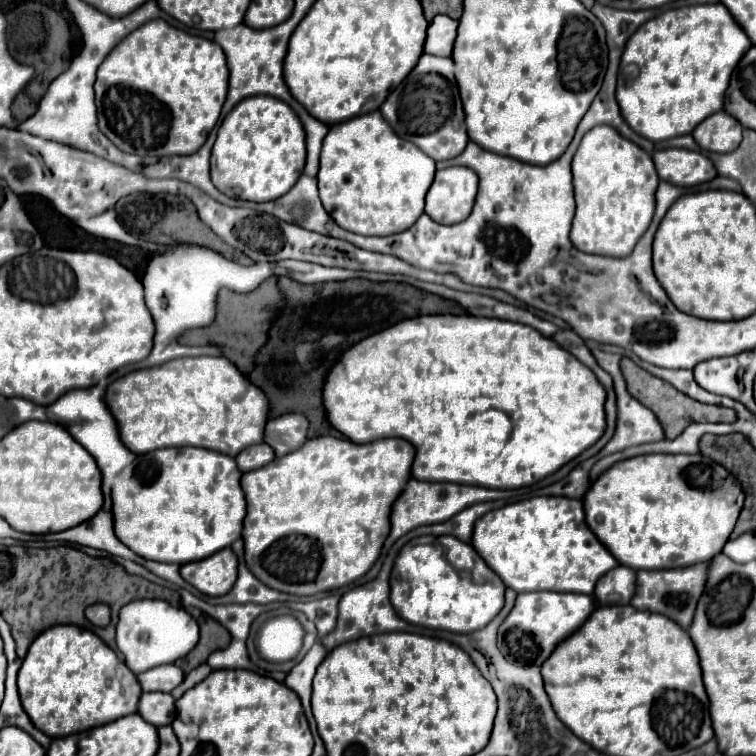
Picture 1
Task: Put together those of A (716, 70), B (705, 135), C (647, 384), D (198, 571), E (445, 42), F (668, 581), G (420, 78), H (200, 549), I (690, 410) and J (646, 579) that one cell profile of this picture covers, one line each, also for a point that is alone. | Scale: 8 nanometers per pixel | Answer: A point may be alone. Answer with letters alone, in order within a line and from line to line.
A
B
C I
D
E
F J
G
H

